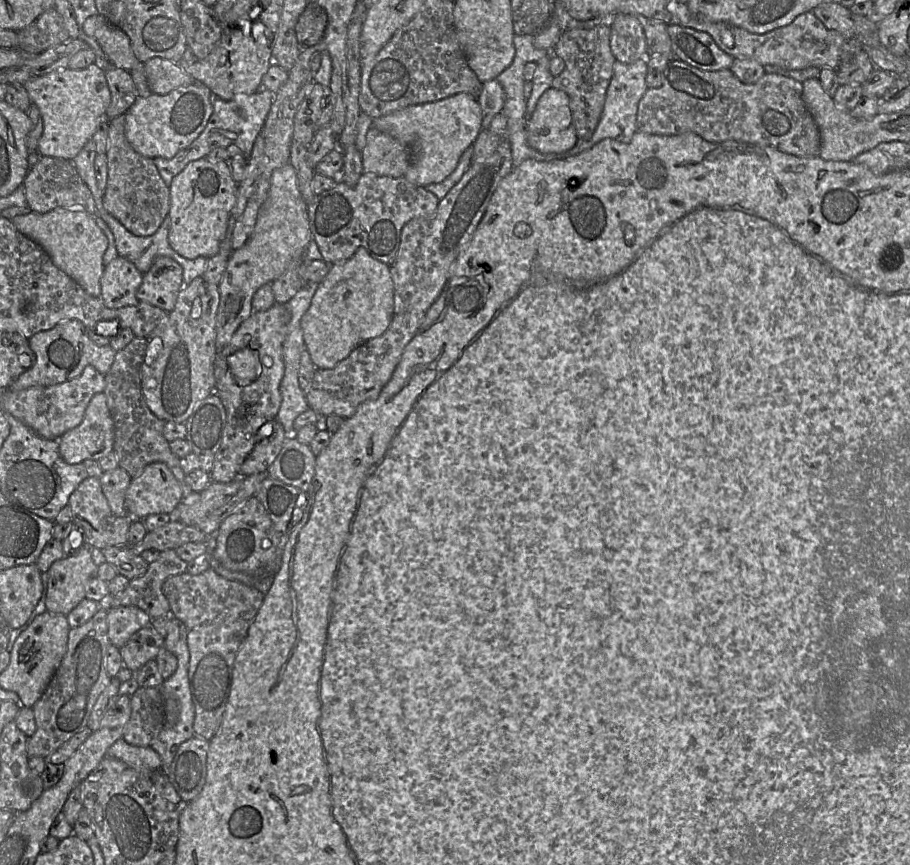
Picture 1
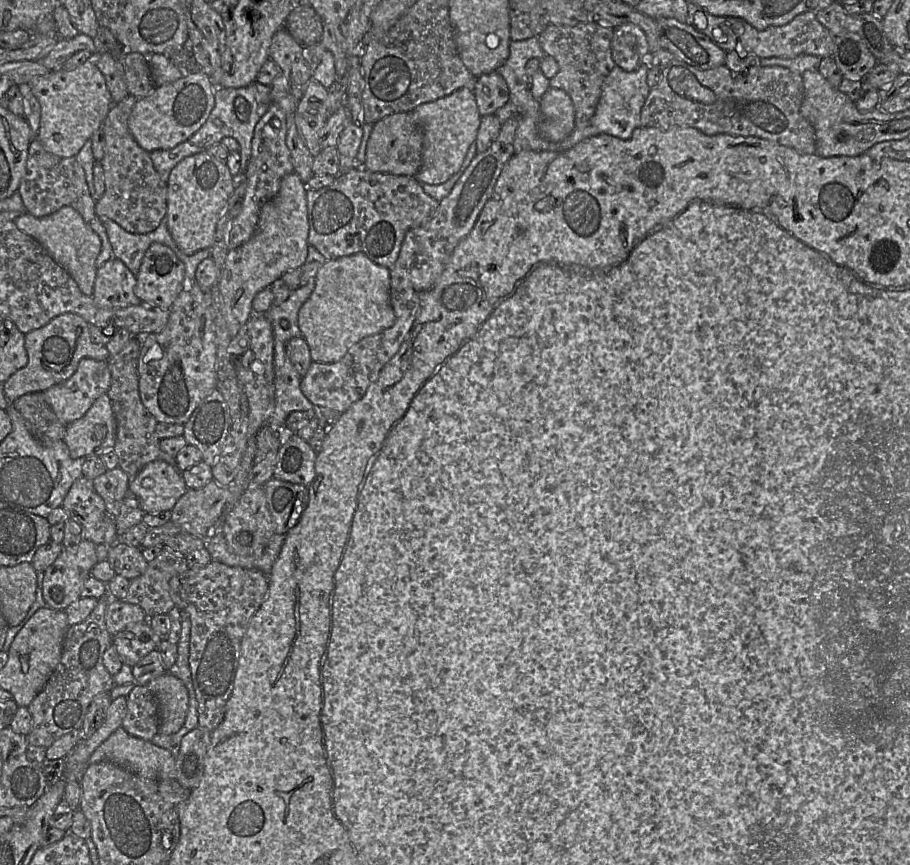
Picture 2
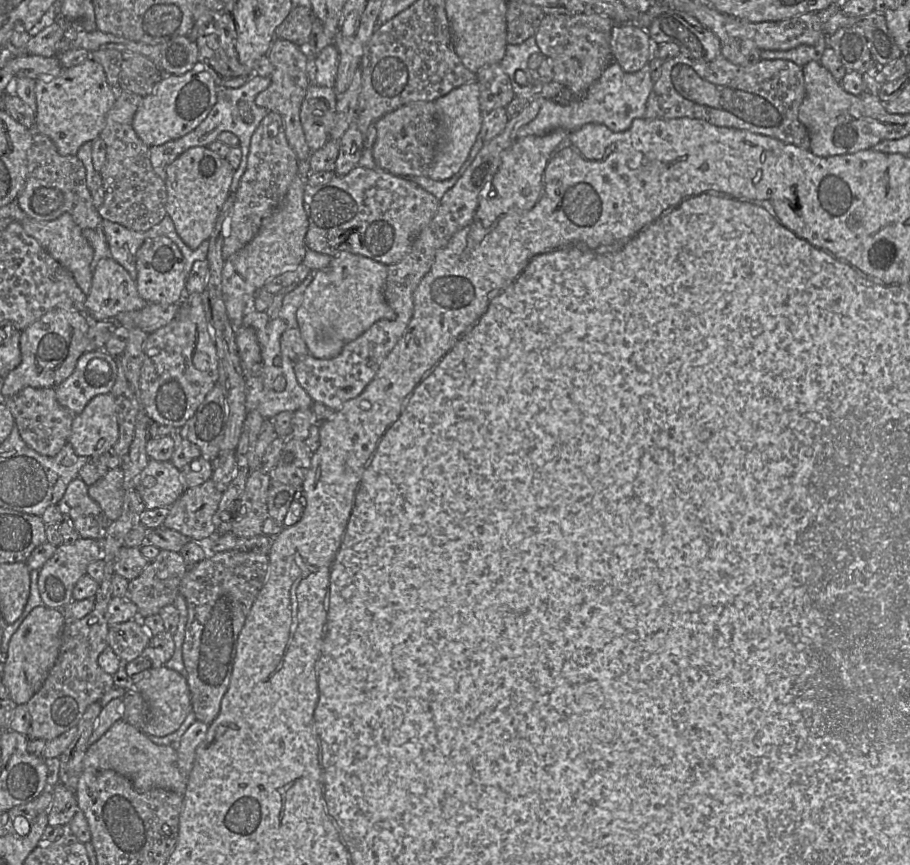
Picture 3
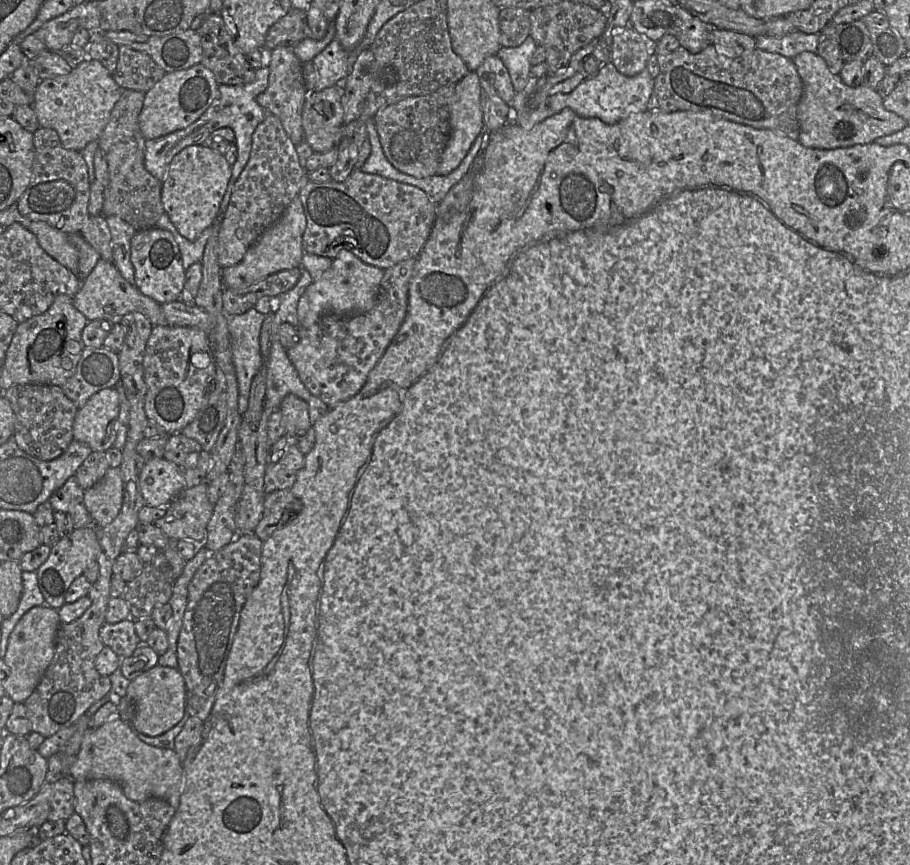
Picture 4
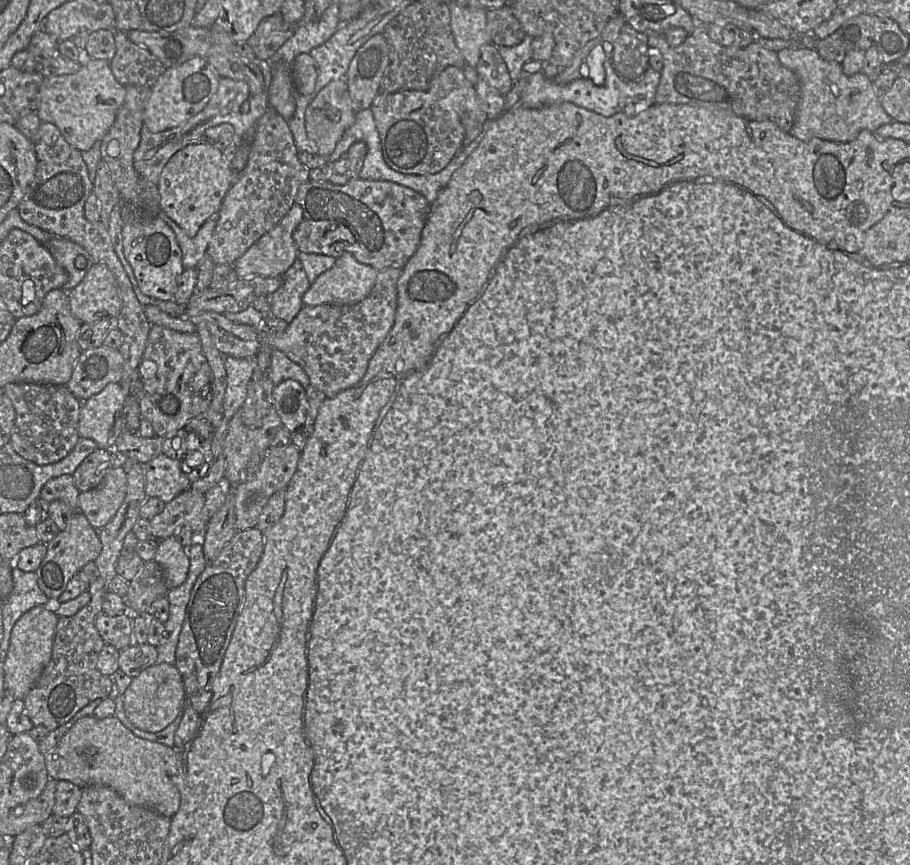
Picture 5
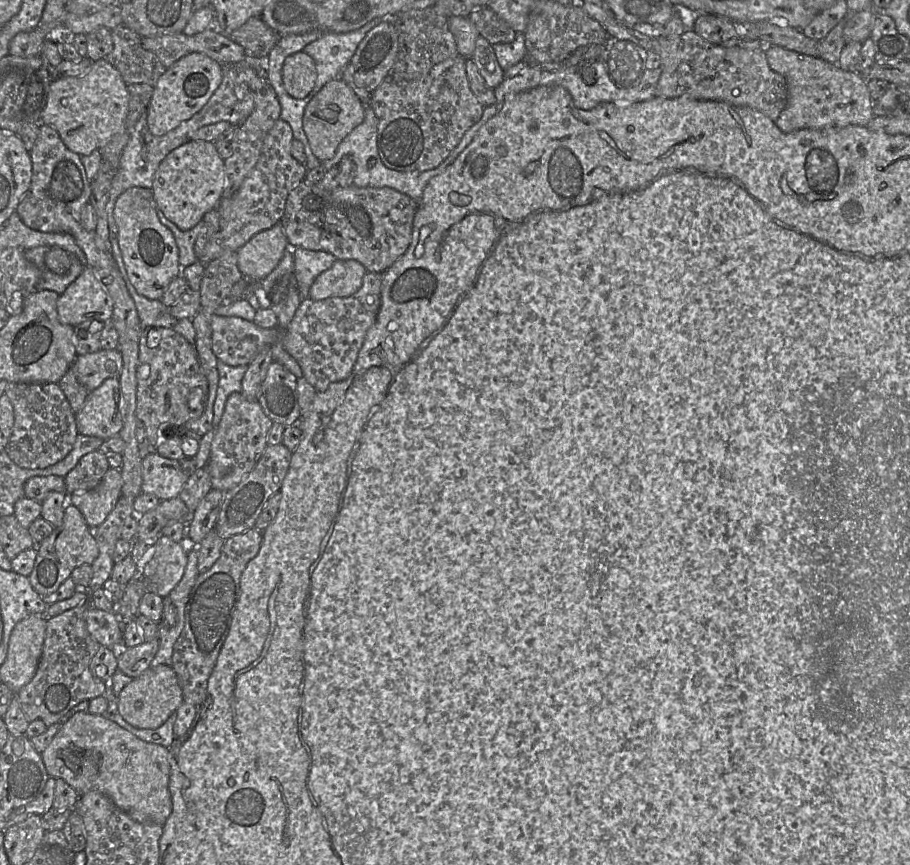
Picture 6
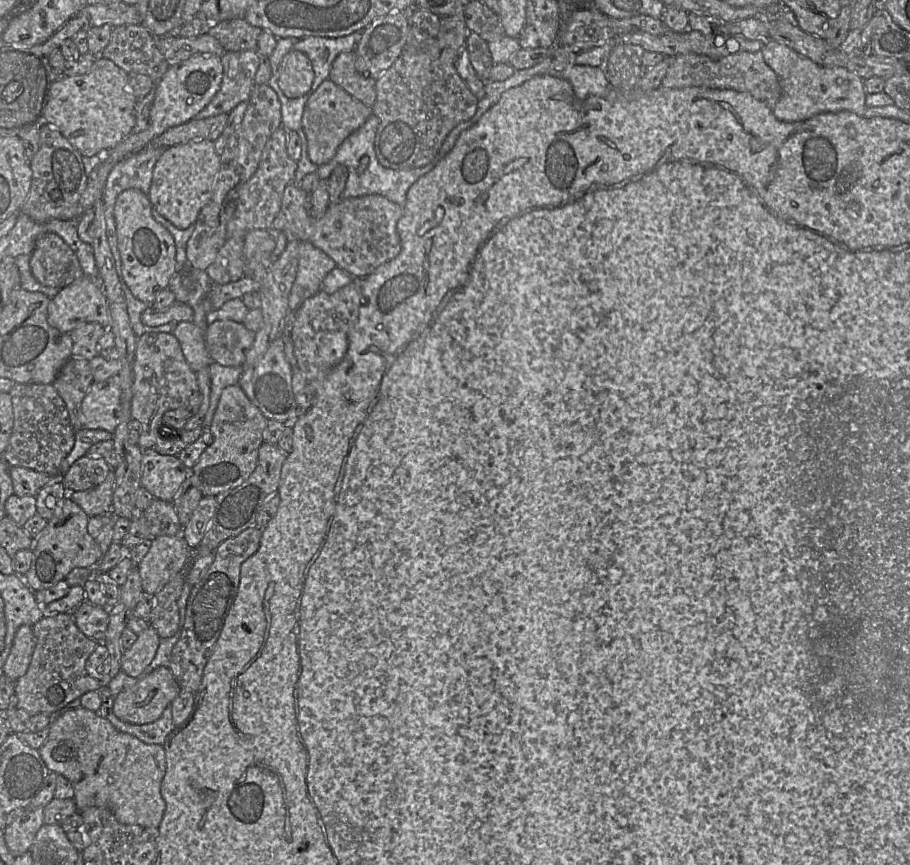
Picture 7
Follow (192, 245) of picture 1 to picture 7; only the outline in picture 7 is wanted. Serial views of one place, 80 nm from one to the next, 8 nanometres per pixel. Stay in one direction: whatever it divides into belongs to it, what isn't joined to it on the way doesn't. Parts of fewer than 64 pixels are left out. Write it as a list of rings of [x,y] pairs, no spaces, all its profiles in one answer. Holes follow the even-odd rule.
[[[190,141],[166,148],[153,170],[149,190],[153,208],[181,230],[195,224],[201,209],[212,198],[220,165],[214,141]]]

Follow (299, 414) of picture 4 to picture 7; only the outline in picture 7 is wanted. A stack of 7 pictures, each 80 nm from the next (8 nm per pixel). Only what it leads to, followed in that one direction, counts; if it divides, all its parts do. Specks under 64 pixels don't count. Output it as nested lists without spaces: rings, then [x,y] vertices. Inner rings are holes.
[[[280,335],[271,343],[264,356],[253,369],[244,369],[238,384],[248,399],[261,411],[267,420],[273,419],[289,424],[299,411],[292,390],[292,375],[293,367],[285,356],[284,339]]]

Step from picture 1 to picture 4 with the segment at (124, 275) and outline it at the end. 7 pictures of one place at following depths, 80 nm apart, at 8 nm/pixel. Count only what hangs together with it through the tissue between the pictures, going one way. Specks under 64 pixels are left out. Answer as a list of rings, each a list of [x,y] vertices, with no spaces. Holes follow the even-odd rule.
[[[103,259],[98,261],[92,272],[82,282],[80,289],[72,298],[72,303],[88,321],[118,321],[129,313],[137,312],[145,315],[153,326],[168,326],[162,313],[162,305],[143,295],[135,285],[123,278],[113,262]]]

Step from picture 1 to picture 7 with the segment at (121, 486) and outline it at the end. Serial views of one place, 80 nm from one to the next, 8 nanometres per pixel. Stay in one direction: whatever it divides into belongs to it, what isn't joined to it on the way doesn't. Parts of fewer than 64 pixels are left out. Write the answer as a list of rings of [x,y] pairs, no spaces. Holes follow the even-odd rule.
[[[110,471],[100,485],[84,491],[71,492],[70,498],[89,516],[100,516],[112,512],[115,472]]]

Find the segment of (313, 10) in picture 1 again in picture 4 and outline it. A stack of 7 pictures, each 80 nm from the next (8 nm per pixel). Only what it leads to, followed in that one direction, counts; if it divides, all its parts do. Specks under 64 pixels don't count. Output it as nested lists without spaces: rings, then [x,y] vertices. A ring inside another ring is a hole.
[[[292,8],[268,30],[264,47],[271,51],[281,45],[295,44],[308,37],[306,8]]]

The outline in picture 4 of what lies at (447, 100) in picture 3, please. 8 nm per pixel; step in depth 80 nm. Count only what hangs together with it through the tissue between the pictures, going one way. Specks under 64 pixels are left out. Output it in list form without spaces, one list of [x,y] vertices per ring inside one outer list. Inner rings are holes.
[[[470,71],[456,84],[455,94],[449,107],[450,137],[442,153],[437,170],[438,175],[447,175],[454,171],[467,155],[475,139],[485,132],[484,118],[481,109],[482,89],[476,71]]]

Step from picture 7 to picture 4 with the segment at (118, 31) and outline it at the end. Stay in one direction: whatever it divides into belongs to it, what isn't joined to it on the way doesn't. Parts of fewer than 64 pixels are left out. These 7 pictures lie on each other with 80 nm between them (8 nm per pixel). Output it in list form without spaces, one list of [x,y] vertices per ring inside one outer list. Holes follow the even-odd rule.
[[[119,46],[119,57],[113,78],[122,89],[146,93],[165,74],[166,71],[148,54],[129,46]]]

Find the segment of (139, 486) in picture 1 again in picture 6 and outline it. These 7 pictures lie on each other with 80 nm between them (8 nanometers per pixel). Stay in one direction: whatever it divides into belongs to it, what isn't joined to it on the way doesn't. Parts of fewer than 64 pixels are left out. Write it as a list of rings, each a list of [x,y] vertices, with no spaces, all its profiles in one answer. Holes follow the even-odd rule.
[[[150,452],[142,458],[142,484],[145,494],[152,494],[160,501],[179,496],[189,475],[179,461]]]

